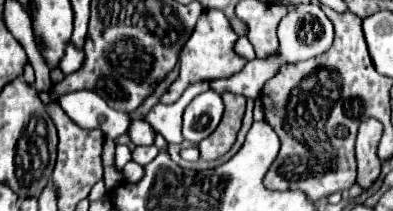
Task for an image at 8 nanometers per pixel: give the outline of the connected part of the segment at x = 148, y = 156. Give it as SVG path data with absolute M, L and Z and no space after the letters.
M136 146L136 150L132 152L132 160L136 164L140 164L140 166L146 166L148 162L152 162L156 158L156 154L158 154L158 148L156 146L148 146L148 148Z

